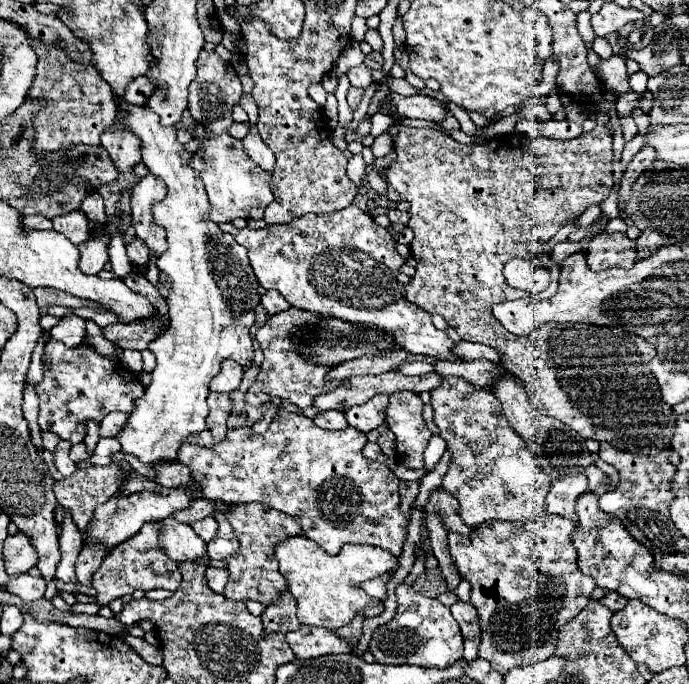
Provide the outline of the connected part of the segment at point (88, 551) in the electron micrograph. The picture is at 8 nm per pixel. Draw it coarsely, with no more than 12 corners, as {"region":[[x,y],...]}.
{"region":[[84,546],[78,556],[78,580],[92,582],[108,552],[100,546]]}

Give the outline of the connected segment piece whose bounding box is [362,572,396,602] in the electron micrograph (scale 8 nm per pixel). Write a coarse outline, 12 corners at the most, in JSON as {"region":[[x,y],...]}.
{"region":[[386,572],[362,584],[364,592],[384,602],[388,582],[396,572]]}

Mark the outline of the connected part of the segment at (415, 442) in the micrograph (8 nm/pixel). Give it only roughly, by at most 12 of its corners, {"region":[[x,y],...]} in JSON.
{"region":[[404,390],[390,396],[386,422],[396,436],[396,458],[412,470],[432,432],[424,402]]}

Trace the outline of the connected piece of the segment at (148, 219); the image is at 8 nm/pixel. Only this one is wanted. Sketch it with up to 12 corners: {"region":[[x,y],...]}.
{"region":[[152,174],[132,188],[136,236],[160,256],[168,248],[154,222],[152,204],[166,196],[164,182]]}

